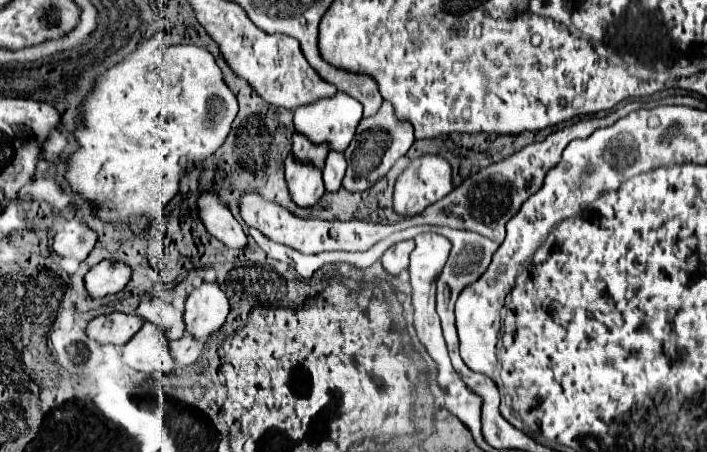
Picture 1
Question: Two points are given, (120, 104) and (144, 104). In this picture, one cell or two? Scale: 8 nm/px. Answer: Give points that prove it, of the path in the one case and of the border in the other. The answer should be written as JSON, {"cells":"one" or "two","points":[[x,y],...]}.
{"cells":"one","points":[[132,108]]}

